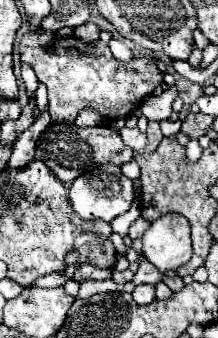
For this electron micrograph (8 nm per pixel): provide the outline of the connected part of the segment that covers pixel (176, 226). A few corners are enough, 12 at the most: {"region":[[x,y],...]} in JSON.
{"region":[[168,213],[142,235],[142,255],[162,273],[192,257],[188,219]]}

